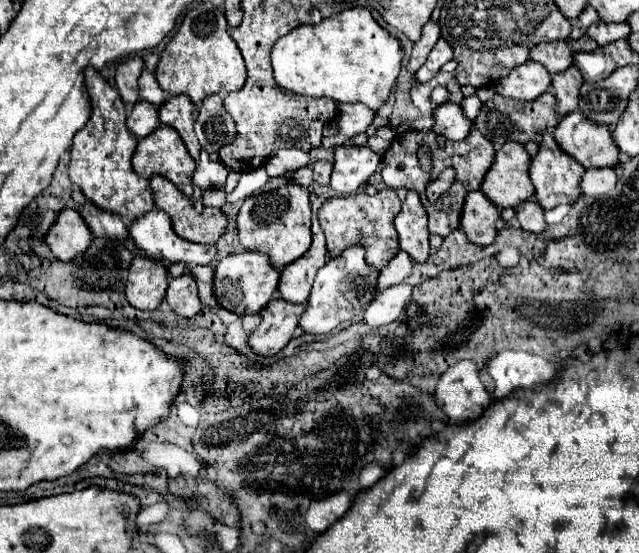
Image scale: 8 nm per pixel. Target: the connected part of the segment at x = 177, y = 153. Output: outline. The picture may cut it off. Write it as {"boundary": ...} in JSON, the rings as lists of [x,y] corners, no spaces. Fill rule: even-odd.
{"boundary":[[[161,124],[151,136],[139,140],[137,150],[133,154],[133,170],[141,176],[141,178],[151,178],[155,174],[165,176],[167,180],[171,180],[185,196],[193,194],[193,172],[195,172],[195,160],[191,158],[191,154],[187,152],[181,136],[175,132],[175,128]]]}

